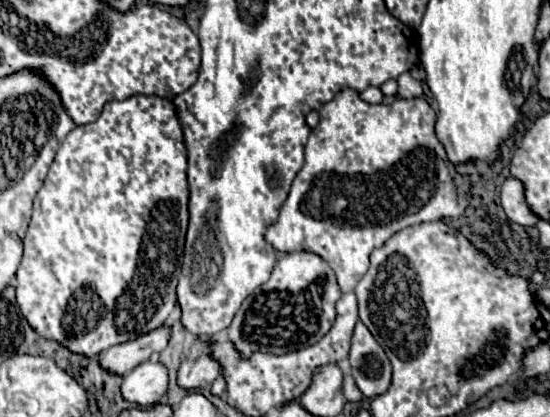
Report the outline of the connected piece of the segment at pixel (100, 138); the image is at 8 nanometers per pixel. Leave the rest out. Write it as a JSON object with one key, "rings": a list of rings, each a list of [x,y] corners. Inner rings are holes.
{"rings":[[[133,95],[123,101],[105,103],[95,123],[79,125],[67,135],[67,139],[63,141],[61,149],[57,151],[49,167],[49,175],[43,181],[43,187],[39,189],[35,197],[33,215],[29,221],[27,237],[23,241],[23,261],[17,269],[17,303],[21,307],[23,317],[45,339],[55,339],[61,345],[69,347],[71,351],[87,355],[87,357],[95,357],[115,343],[125,343],[129,339],[139,337],[141,333],[161,327],[177,303],[175,289],[177,289],[177,279],[179,279],[179,271],[183,263],[183,245],[185,245],[185,233],[187,233],[187,221],[189,221],[187,203],[189,203],[187,149],[183,143],[183,127],[179,123],[173,101],[159,99],[157,95]]]}

